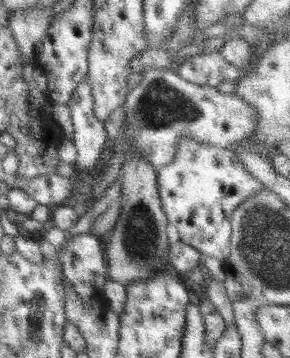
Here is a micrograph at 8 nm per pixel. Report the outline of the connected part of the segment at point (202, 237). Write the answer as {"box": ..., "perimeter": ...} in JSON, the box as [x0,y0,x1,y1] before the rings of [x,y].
{"box":[157,135,264,263],"perimeter":[[[184,135],[176,149],[175,159],[157,171],[160,203],[163,203],[168,223],[175,225],[179,239],[204,256],[225,263],[230,254],[232,213],[264,185],[251,175],[230,147],[207,145],[190,135]]]}

